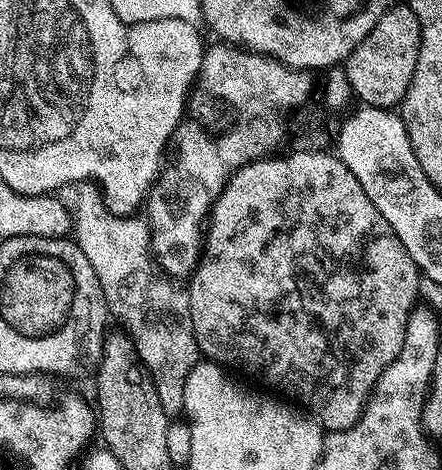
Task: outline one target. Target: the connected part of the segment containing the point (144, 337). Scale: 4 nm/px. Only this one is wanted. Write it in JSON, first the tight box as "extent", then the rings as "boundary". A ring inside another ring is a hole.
{"extent":[73,182,201,419],"boundary":[[[78,182],[73,191],[77,193],[74,240],[97,274],[110,316],[123,321],[122,328],[132,339],[138,360],[152,376],[164,413],[170,419],[180,418],[185,409],[183,394],[187,376],[201,360],[191,323],[188,290],[157,268],[152,255],[151,230],[144,218],[117,217],[107,208],[96,182]]]}

